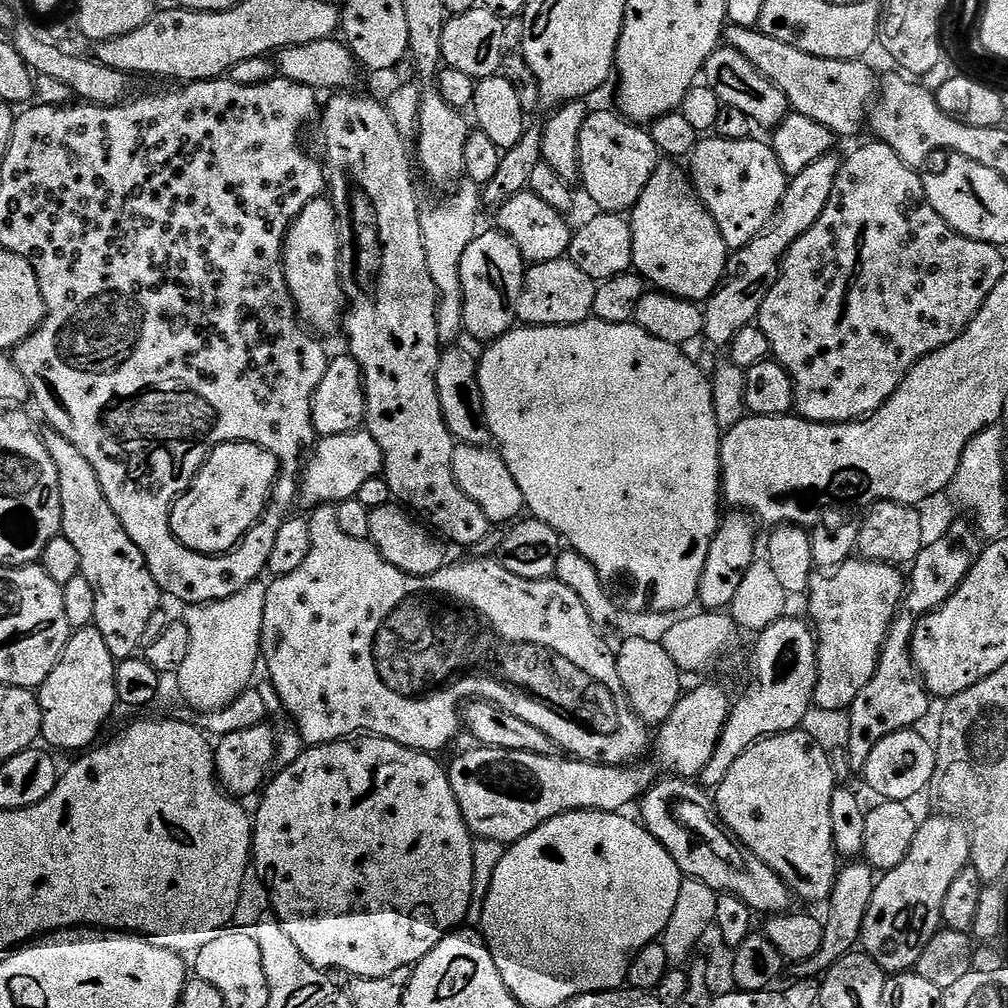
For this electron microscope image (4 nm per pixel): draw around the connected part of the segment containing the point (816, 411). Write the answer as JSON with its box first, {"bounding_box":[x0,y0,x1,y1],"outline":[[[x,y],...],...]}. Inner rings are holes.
{"bounding_box":[758,142,1006,424],"outline":[[[871,142],[860,148],[849,160],[840,165],[840,173],[834,182],[834,190],[830,194],[830,202],[826,202],[826,210],[822,210],[822,218],[802,234],[788,248],[784,256],[782,271],[774,286],[766,294],[760,307],[758,327],[766,334],[768,347],[777,364],[788,372],[794,389],[794,408],[806,420],[816,424],[848,424],[851,420],[859,420],[877,412],[884,403],[898,390],[906,374],[926,354],[954,342],[964,333],[968,323],[978,314],[982,302],[998,286],[1000,279],[1006,274],[1004,256],[995,244],[984,244],[981,240],[967,240],[959,236],[928,204],[924,197],[924,181],[921,173],[911,168],[889,144]]]}

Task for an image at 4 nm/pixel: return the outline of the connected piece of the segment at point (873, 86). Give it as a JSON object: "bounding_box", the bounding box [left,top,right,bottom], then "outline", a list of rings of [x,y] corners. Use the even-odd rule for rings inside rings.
{"bounding_box":[726,27,878,137],"outline":[[[729,27],[726,42],[729,47],[737,48],[778,90],[785,93],[793,113],[826,126],[837,137],[852,136],[856,128],[863,124],[865,127],[870,105],[878,95],[878,79],[864,65],[863,59],[835,60],[815,56],[766,35],[759,27]]]}

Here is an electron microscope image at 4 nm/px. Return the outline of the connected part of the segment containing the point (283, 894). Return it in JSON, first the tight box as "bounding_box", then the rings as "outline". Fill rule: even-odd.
{"bounding_box":[254,738,474,980],"outline":[[[360,738],[355,742],[343,739],[337,740],[335,744],[317,744],[303,750],[305,752],[289,768],[282,769],[277,776],[275,773],[267,781],[259,797],[260,809],[254,812],[254,872],[264,879],[268,887],[268,896],[272,899],[271,911],[282,922],[286,934],[290,934],[294,946],[302,950],[302,958],[306,958],[306,962],[315,968],[339,970],[344,974],[349,972],[349,977],[362,980],[386,978],[386,974],[394,974],[394,970],[412,968],[426,954],[430,954],[430,950],[434,950],[443,936],[459,929],[467,921],[474,890],[474,837],[462,818],[462,810],[454,798],[445,765],[440,765],[435,755],[383,738]]]}

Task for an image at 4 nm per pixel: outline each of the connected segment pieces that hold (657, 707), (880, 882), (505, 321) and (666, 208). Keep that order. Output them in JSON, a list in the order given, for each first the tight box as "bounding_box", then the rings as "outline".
[{"bounding_box":[615,637,682,726],"outline":[[[640,637],[624,638],[621,641],[620,648],[615,649],[616,665],[633,710],[649,726],[664,724],[666,718],[674,714],[674,706],[678,706],[682,695],[680,667],[674,662],[674,658],[670,658],[670,654],[666,654],[661,641]]]},{"bounding_box":[862,814,972,974],"outline":[[[936,814],[933,820],[928,820],[925,824],[923,821],[917,827],[916,837],[903,862],[877,879],[874,898],[870,898],[870,910],[866,910],[862,948],[885,973],[895,974],[915,969],[926,942],[930,942],[930,938],[934,938],[934,934],[942,927],[942,898],[946,898],[950,882],[958,878],[963,868],[969,867],[971,859],[972,837],[969,829],[955,818]]]},{"bounding_box":[460,230,526,342],"outline":[[[499,230],[493,232],[481,231],[473,238],[465,253],[462,254],[460,276],[461,290],[464,295],[464,326],[463,331],[472,335],[476,340],[491,342],[503,332],[510,331],[517,323],[518,302],[524,289],[524,273],[526,261],[515,241]]]},{"bounding_box":[631,163,730,302],"outline":[[[679,163],[657,164],[650,182],[646,182],[646,190],[642,190],[642,198],[631,209],[632,268],[653,289],[704,302],[720,285],[730,250],[714,218],[700,201],[689,173],[676,164]]]}]

